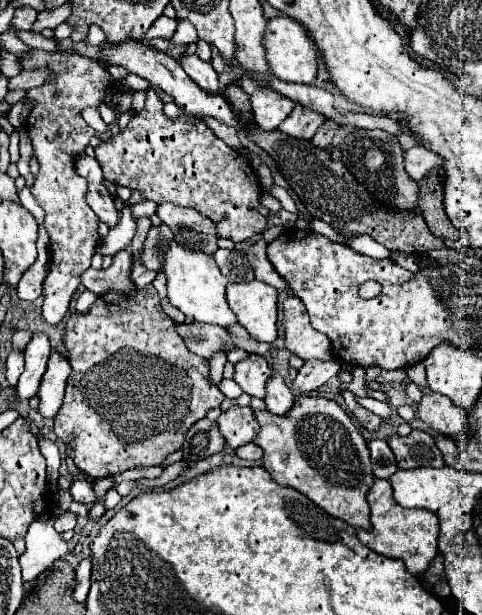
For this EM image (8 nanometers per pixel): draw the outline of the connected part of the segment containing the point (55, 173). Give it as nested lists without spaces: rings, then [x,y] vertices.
[[[30,49],[26,55],[18,57],[18,63],[20,63],[22,69],[44,69],[44,71],[48,71],[48,81],[44,85],[26,91],[26,99],[32,101],[32,111],[26,119],[26,131],[32,139],[34,155],[38,157],[38,163],[40,163],[40,173],[38,173],[34,185],[32,185],[32,195],[46,213],[44,227],[46,227],[48,237],[50,237],[50,255],[52,255],[50,269],[48,269],[48,275],[44,279],[42,317],[44,317],[46,323],[58,325],[64,319],[64,315],[68,313],[70,299],[80,285],[80,275],[90,267],[90,259],[92,259],[96,245],[100,241],[100,235],[98,235],[100,219],[98,219],[98,215],[94,215],[94,211],[86,203],[86,181],[74,171],[74,159],[78,155],[84,155],[84,149],[90,145],[90,139],[96,135],[96,131],[82,119],[82,109],[102,105],[106,93],[112,87],[116,87],[116,81],[112,79],[108,69],[102,67],[96,59],[90,59],[90,57],[80,55],[76,51],[64,51],[60,55],[60,51],[48,53],[48,51],[42,51],[42,49]]]

